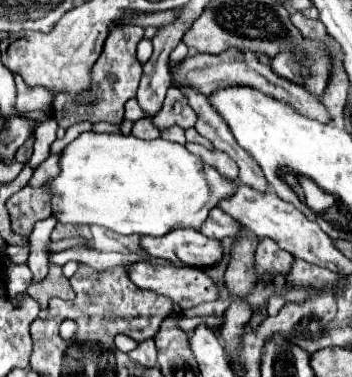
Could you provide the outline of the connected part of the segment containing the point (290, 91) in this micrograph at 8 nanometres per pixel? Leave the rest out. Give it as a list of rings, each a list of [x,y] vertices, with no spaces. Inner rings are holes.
[[[227,49],[219,55],[197,53],[197,55],[185,59],[185,63],[181,63],[181,71],[173,71],[173,77],[181,79],[181,83],[189,83],[189,87],[197,87],[207,97],[211,93],[223,89],[223,87],[251,87],[251,89],[257,89],[257,91],[261,91],[261,93],[265,93],[265,95],[269,95],[277,101],[283,101],[283,103],[291,105],[303,117],[317,119],[321,123],[331,121],[325,105],[315,95],[309,95],[303,87],[297,87],[295,83],[289,83],[289,81],[281,79],[279,75],[273,75],[273,71],[269,71],[269,65],[261,65],[253,51]]]

